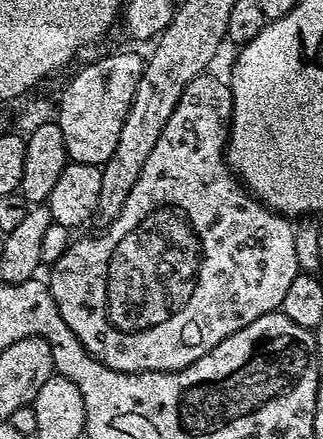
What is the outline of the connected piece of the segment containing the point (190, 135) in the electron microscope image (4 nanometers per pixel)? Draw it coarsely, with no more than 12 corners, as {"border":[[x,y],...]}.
{"border":[[183,89],[123,222],[47,275],[116,371],[178,371],[278,310],[294,224]]}

